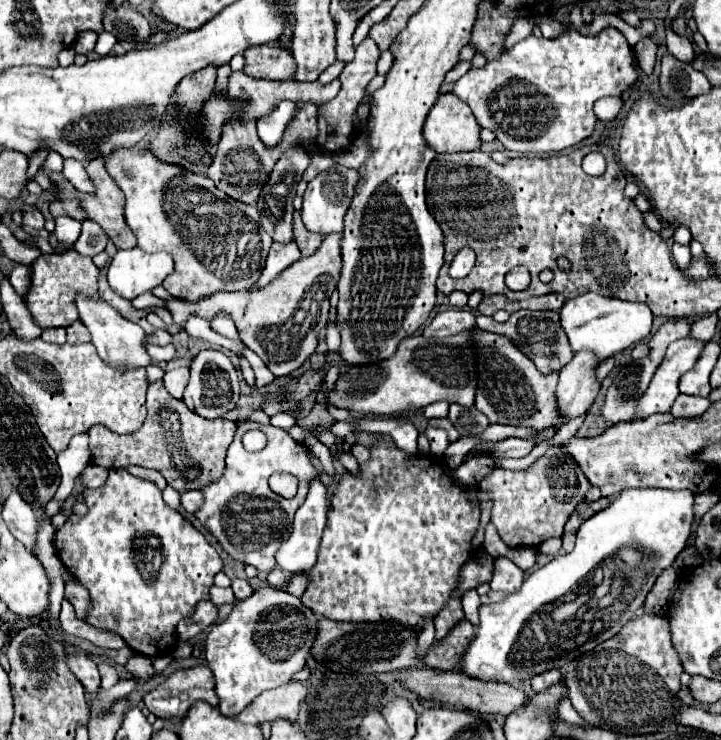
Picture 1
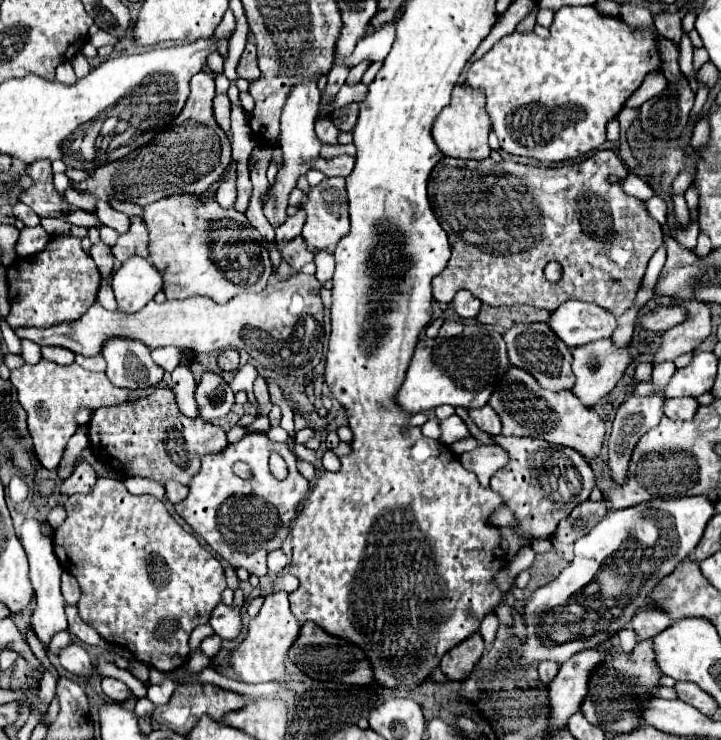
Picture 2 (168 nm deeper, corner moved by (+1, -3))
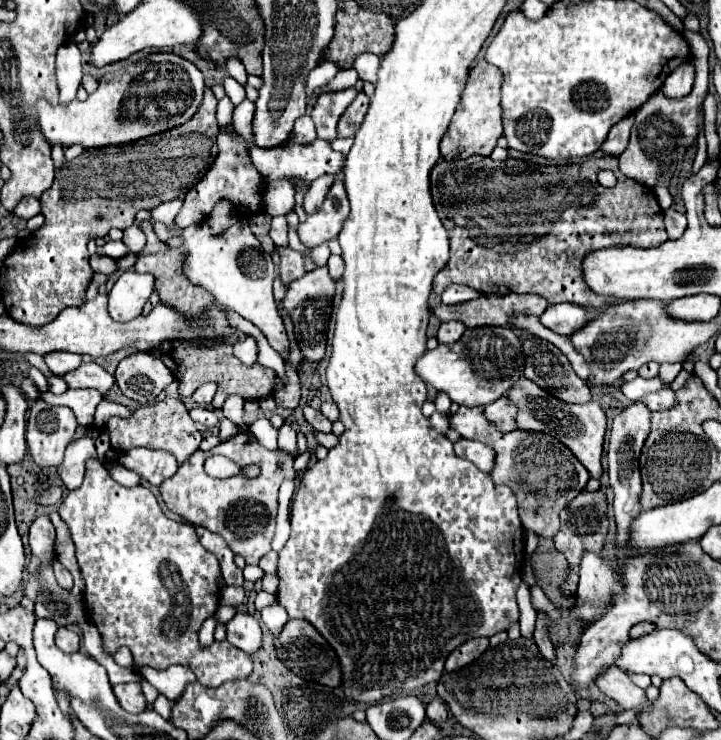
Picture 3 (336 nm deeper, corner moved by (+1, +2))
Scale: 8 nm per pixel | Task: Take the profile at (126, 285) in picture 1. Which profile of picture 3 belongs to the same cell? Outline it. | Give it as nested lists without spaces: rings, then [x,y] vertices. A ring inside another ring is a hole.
[[[127,270],[119,276],[109,292],[109,314],[117,322],[135,320],[153,292],[155,278],[149,274],[139,274]]]

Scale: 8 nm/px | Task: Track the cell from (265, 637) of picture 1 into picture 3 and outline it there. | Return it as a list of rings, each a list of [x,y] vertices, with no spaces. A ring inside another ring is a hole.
[[[279,602],[273,604],[273,606],[263,608],[263,610],[261,610],[261,618],[263,618],[263,624],[267,626],[267,630],[269,630],[273,636],[277,636],[277,634],[283,630],[285,622],[289,620],[287,612],[283,610],[283,606],[279,606]]]

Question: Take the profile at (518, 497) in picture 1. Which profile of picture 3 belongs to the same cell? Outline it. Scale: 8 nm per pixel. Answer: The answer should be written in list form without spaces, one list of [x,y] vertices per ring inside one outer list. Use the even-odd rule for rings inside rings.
[[[459,406],[459,410],[451,416],[451,428],[457,430],[463,438],[479,440],[495,450],[495,466],[491,470],[491,478],[495,484],[507,484],[519,504],[519,518],[527,530],[543,538],[553,538],[559,530],[559,512],[575,494],[579,494],[587,480],[589,472],[581,466],[581,462],[571,454],[567,446],[563,446],[557,438],[539,432],[513,430],[503,434],[485,418],[485,408],[467,408]]]

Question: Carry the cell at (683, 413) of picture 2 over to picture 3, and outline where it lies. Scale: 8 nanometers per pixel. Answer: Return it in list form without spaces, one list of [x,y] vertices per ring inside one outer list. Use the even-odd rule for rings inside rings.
[[[663,388],[655,394],[647,394],[641,400],[649,410],[669,410],[675,404],[675,392],[671,388]]]

